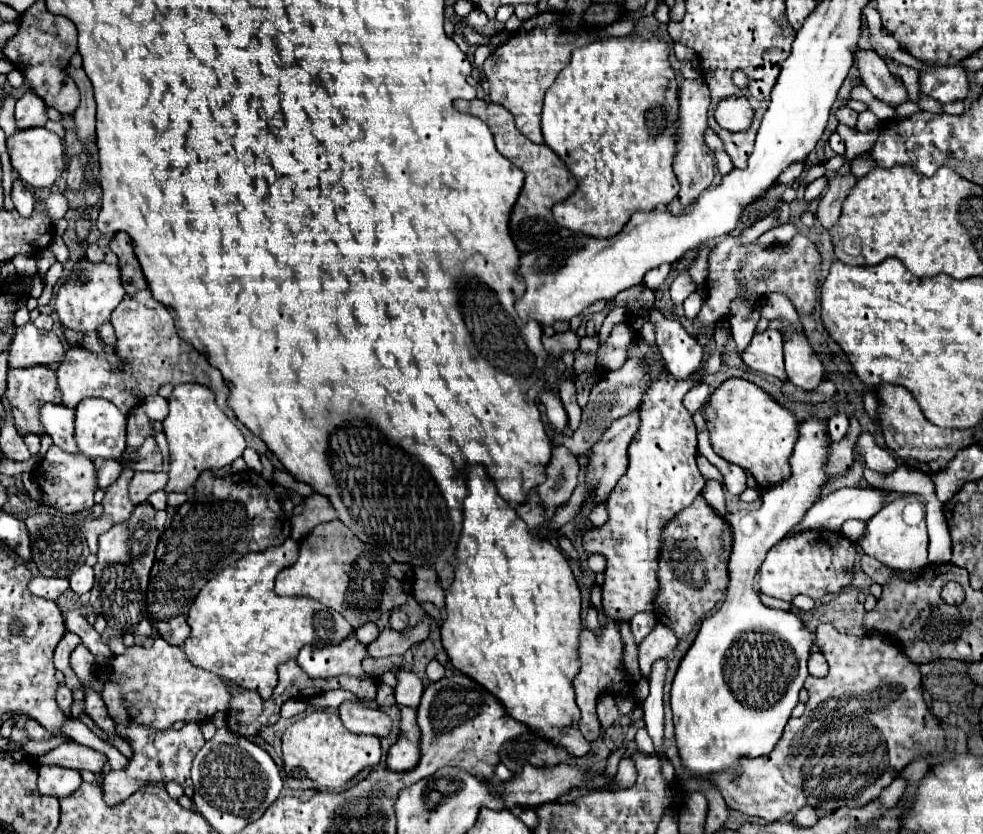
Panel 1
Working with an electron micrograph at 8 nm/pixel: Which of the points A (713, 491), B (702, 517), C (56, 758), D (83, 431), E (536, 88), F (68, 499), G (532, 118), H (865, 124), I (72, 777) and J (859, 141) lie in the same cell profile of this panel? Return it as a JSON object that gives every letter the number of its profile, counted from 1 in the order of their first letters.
{"A":1,"B":2,"C":3,"D":4,"E":5,"F":6,"G":5,"H":7,"I":8,"J":9}

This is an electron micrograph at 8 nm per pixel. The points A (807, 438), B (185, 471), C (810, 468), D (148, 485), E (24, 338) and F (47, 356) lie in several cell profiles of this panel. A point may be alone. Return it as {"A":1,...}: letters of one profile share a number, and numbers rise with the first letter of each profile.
{"A":1,"B":2,"C":1,"D":3,"E":4,"F":4}

